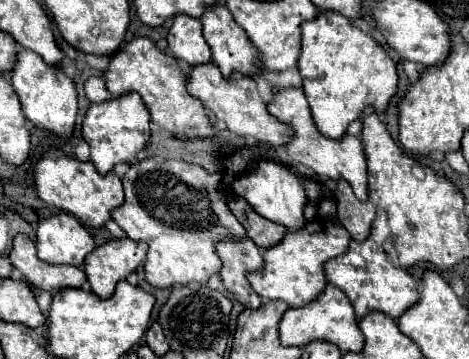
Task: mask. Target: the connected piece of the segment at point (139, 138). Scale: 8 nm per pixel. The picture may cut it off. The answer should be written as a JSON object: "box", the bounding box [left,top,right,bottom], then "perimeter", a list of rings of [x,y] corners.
{"box":[82,92,150,176],"perimeter":[[[136,92],[114,98],[104,104],[92,104],[82,122],[82,138],[88,142],[92,152],[92,164],[104,176],[120,162],[134,162],[150,142],[150,112]]]}

